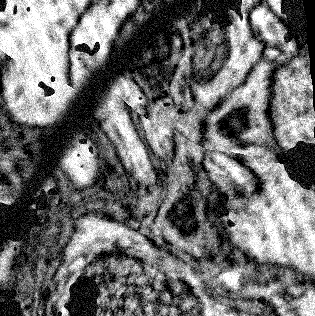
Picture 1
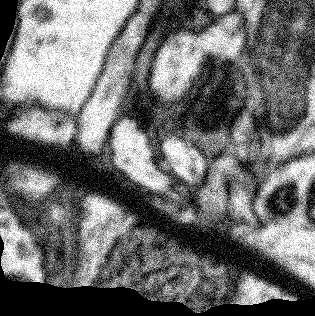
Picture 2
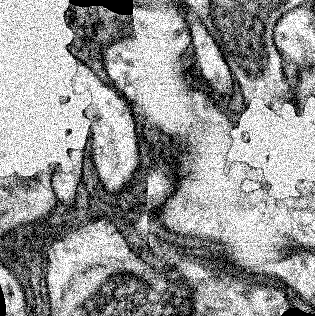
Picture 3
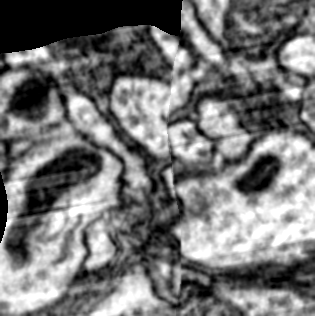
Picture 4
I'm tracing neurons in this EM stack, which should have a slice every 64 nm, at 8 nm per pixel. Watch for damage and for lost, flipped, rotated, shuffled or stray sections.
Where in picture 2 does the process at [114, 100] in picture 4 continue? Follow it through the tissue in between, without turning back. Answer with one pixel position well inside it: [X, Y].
[178, 63]

